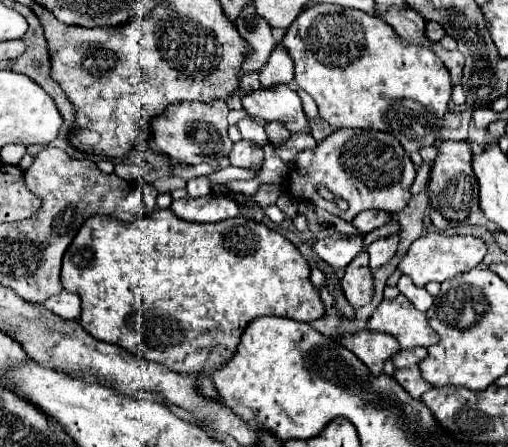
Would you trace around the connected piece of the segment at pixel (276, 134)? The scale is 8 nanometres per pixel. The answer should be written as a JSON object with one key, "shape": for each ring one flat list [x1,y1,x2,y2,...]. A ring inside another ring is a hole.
{"shape":[[265,123,265,133,273,145,283,145,291,137,285,125,277,125,277,123]]}

